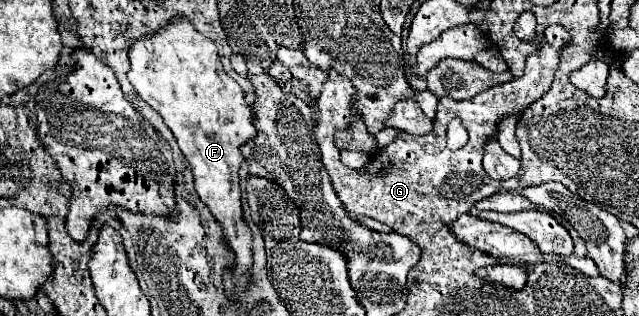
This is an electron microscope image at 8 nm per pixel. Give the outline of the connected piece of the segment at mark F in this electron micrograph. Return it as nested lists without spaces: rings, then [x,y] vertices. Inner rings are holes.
[[[177,16],[169,26],[133,40],[129,60],[129,82],[135,86],[139,98],[157,110],[175,134],[183,156],[191,164],[197,196],[221,222],[229,248],[237,254],[237,266],[223,276],[225,292],[233,296],[247,284],[253,262],[251,232],[243,222],[239,188],[239,166],[243,162],[239,148],[257,134],[245,94],[241,86],[225,74],[215,42],[199,34],[191,22],[185,22],[185,16]]]

